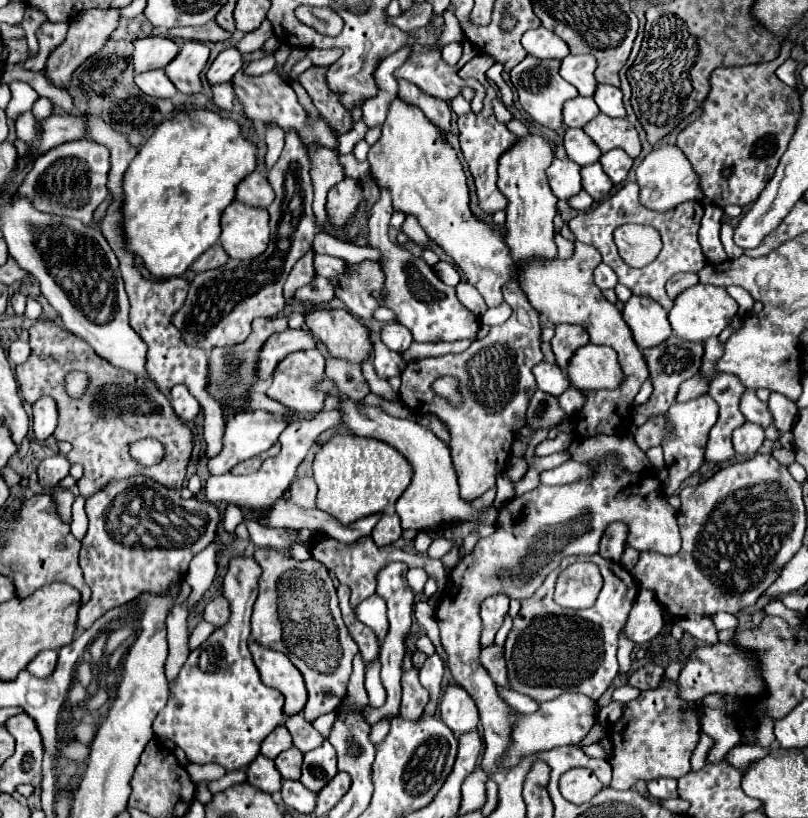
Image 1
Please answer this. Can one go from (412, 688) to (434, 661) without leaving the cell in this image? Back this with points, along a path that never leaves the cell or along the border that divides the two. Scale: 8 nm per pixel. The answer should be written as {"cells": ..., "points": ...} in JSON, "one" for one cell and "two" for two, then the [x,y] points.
{"cells":"two","points":[[419,669],[419,678],[421,684],[423,684],[423,686],[429,691],[429,701],[427,702],[426,708],[424,709],[421,718]]}

